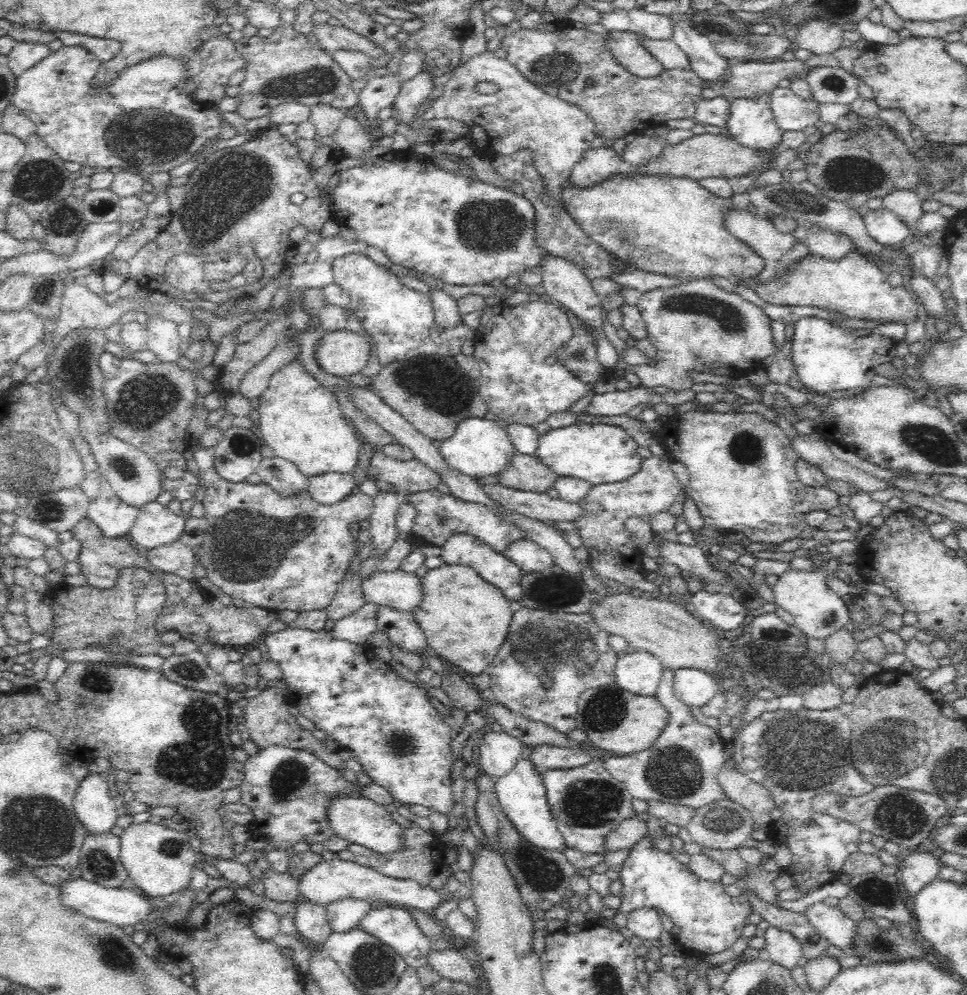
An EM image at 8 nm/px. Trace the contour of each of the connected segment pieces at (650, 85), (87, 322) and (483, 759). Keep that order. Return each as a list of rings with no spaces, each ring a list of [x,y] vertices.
[[[543,25],[535,29],[520,27],[517,30],[509,30],[501,43],[507,54],[507,61],[526,79],[548,95],[558,96],[568,103],[580,106],[594,121],[596,135],[603,136],[604,139],[613,138],[616,141],[631,133],[652,132],[657,126],[670,120],[690,118],[700,124],[696,121],[696,99],[701,96],[703,90],[701,79],[694,71],[665,69],[660,76],[653,78],[635,76],[616,60],[602,35],[589,30],[579,30],[572,25],[564,28],[555,25]]]
[[[68,280],[61,298],[61,313],[53,331],[53,346],[60,342],[68,333],[77,328],[108,328],[113,322],[119,321],[126,312],[130,312],[132,306],[128,300],[120,298],[113,304],[106,303],[101,294],[91,291],[83,280]]]
[[[494,728],[483,733],[475,749],[475,759],[480,770],[497,780],[508,774],[522,758],[525,745],[515,736]]]

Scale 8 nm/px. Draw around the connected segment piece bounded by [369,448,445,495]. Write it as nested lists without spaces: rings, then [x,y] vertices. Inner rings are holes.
[[[374,448],[374,451],[369,472],[379,474],[381,480],[406,490],[408,495],[436,490],[440,484],[445,484],[441,474],[414,458],[398,462],[386,457],[380,448]]]

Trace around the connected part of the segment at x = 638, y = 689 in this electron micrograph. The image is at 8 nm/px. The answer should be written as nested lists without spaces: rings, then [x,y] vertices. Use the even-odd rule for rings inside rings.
[[[629,650],[618,659],[616,684],[632,695],[655,697],[663,669],[658,658],[651,653]]]

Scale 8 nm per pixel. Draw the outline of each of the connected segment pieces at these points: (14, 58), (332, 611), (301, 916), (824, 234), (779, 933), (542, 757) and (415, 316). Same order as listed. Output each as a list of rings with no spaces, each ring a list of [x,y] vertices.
[[[18,41],[7,54],[8,68],[16,78],[38,64],[51,53],[48,45],[37,42]]]
[[[350,572],[344,578],[344,584],[338,588],[336,598],[328,606],[327,618],[336,623],[340,622],[342,618],[346,618],[346,616],[356,614],[358,610],[362,610],[368,604],[364,593],[362,593],[362,584],[361,580]]]
[[[299,903],[295,914],[297,931],[307,940],[324,944],[333,932],[328,924],[325,906],[312,903]]]
[[[818,225],[809,230],[804,243],[809,254],[828,260],[838,260],[856,250],[848,236],[822,229]]]
[[[772,926],[765,927],[765,956],[772,962],[792,970],[803,960],[803,950],[799,940],[788,931]]]
[[[552,745],[532,747],[528,759],[537,771],[578,768],[590,763],[590,757],[580,749],[562,748]]]
[[[347,254],[337,258],[333,262],[333,277],[351,298],[349,312],[361,320],[364,330],[376,342],[376,354],[383,366],[430,354],[457,357],[464,342],[475,338],[475,329],[464,321],[448,328],[440,326],[435,321],[427,293],[406,287],[387,266],[374,263],[365,254]]]

